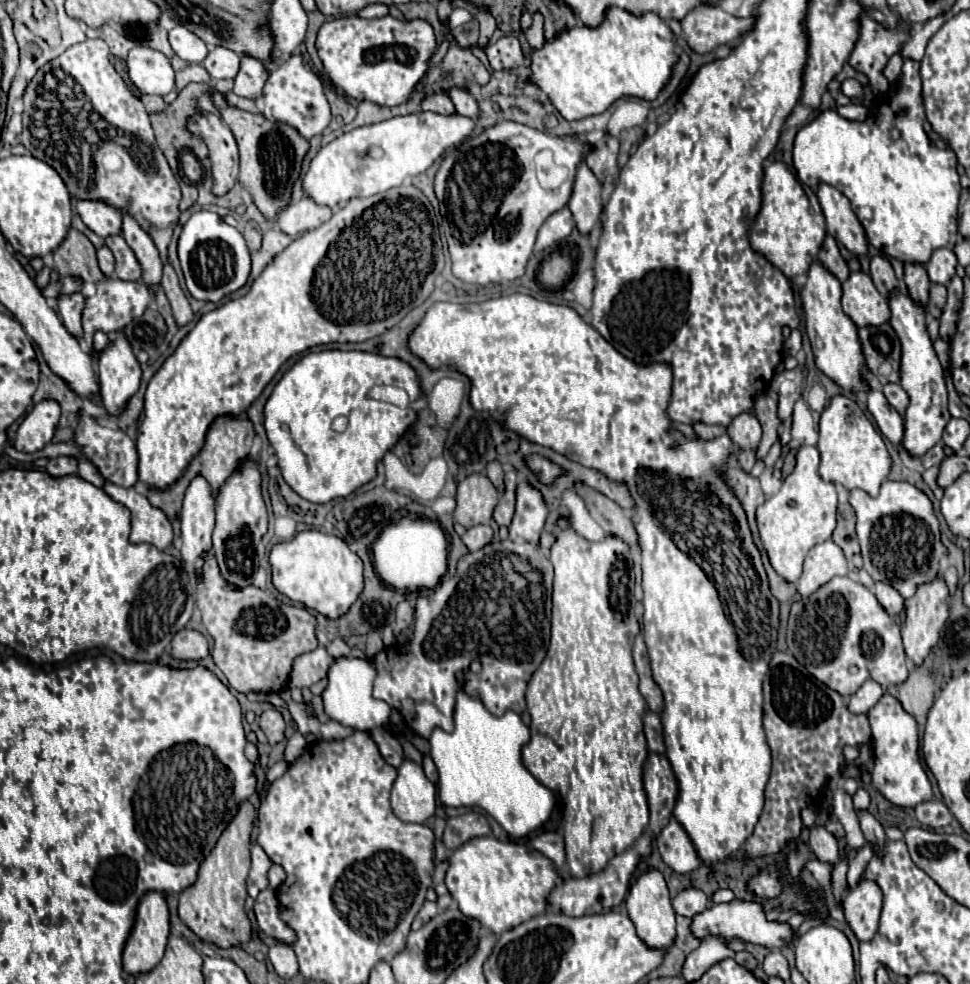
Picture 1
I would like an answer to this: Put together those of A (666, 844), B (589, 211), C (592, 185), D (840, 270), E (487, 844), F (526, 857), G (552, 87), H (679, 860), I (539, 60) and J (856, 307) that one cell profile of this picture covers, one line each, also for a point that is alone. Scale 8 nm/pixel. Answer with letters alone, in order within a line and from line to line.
A H
B C
D
E F
G I
J

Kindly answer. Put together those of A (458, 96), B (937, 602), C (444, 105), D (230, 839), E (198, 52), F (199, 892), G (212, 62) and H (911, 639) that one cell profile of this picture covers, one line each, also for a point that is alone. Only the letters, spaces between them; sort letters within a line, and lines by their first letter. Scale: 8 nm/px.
A
B H
C
D F
E
G

